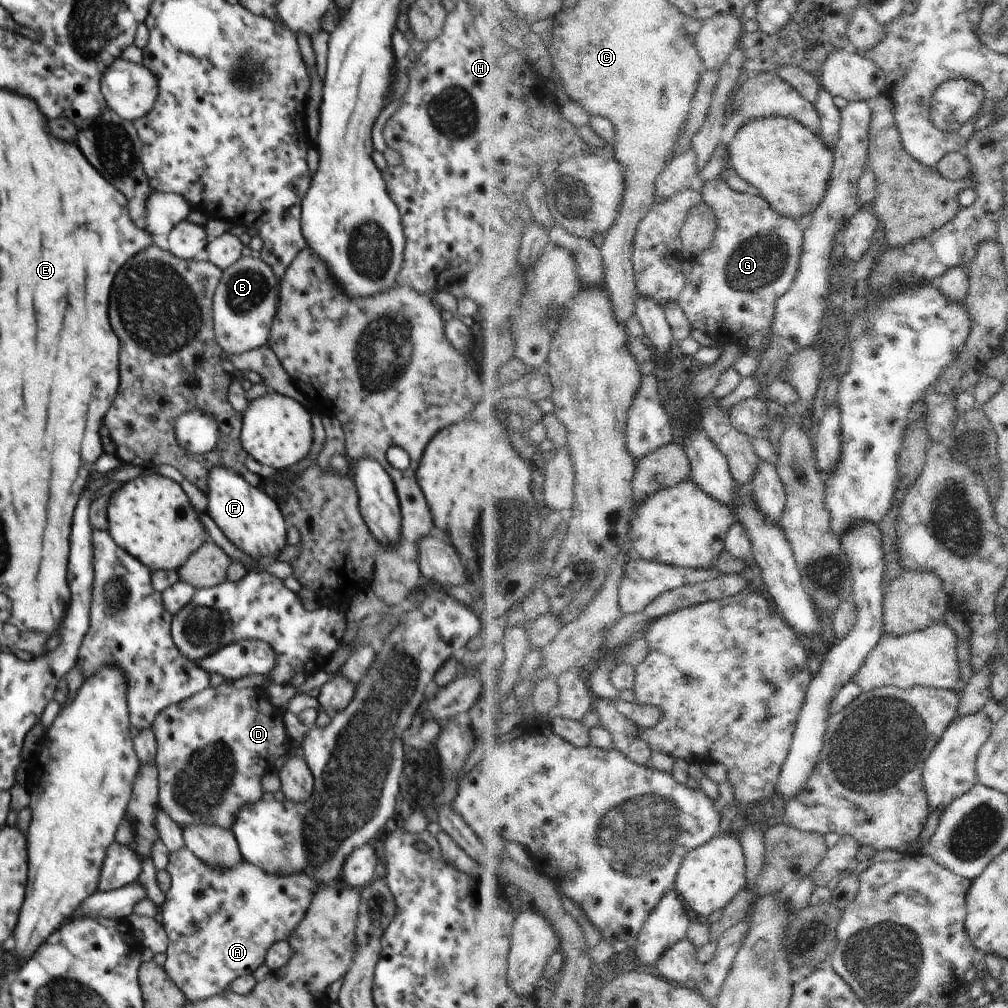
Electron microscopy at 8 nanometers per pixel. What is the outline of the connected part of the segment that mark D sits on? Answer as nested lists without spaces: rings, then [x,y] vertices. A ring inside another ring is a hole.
[[[225,682],[216,688],[205,688],[158,712],[151,728],[157,742],[158,806],[182,830],[192,824],[216,824],[231,830],[242,806],[265,797],[260,784],[264,774],[291,749],[291,740],[284,726],[284,710],[270,702],[266,691],[249,687],[238,689]]]

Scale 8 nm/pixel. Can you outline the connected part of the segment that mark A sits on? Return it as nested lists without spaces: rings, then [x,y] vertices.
[[[186,846],[169,854],[165,870],[170,874],[171,886],[165,894],[160,921],[169,939],[163,968],[187,1001],[192,1003],[217,996],[230,989],[236,978],[252,975],[264,964],[265,955],[272,944],[289,940],[306,916],[319,889],[318,884],[304,872],[268,874],[248,860],[240,860],[234,868],[212,868],[206,866],[204,860],[200,862],[200,858]]]

